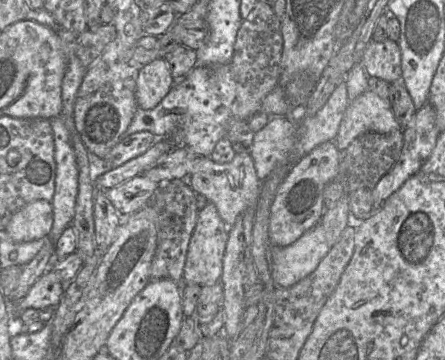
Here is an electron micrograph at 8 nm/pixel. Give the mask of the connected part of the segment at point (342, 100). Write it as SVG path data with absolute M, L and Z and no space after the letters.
M346 81L341 82L331 93L322 108L313 116L304 116L300 121L293 118L269 116L268 123L254 133L251 157L257 176L263 182L278 165L294 165L314 148L327 141L334 141L349 103Z

